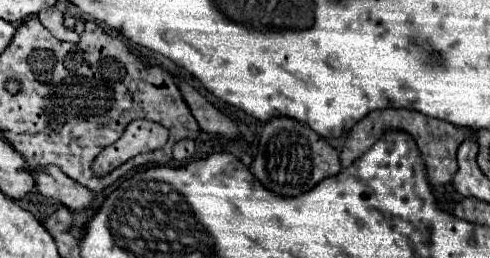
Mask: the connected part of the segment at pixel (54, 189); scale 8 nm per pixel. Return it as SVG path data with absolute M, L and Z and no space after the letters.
M50 166L46 170L32 172L32 176L34 176L36 188L42 196L54 198L76 212L82 212L84 208L92 206L94 192L80 186L72 178L68 178L58 166Z

